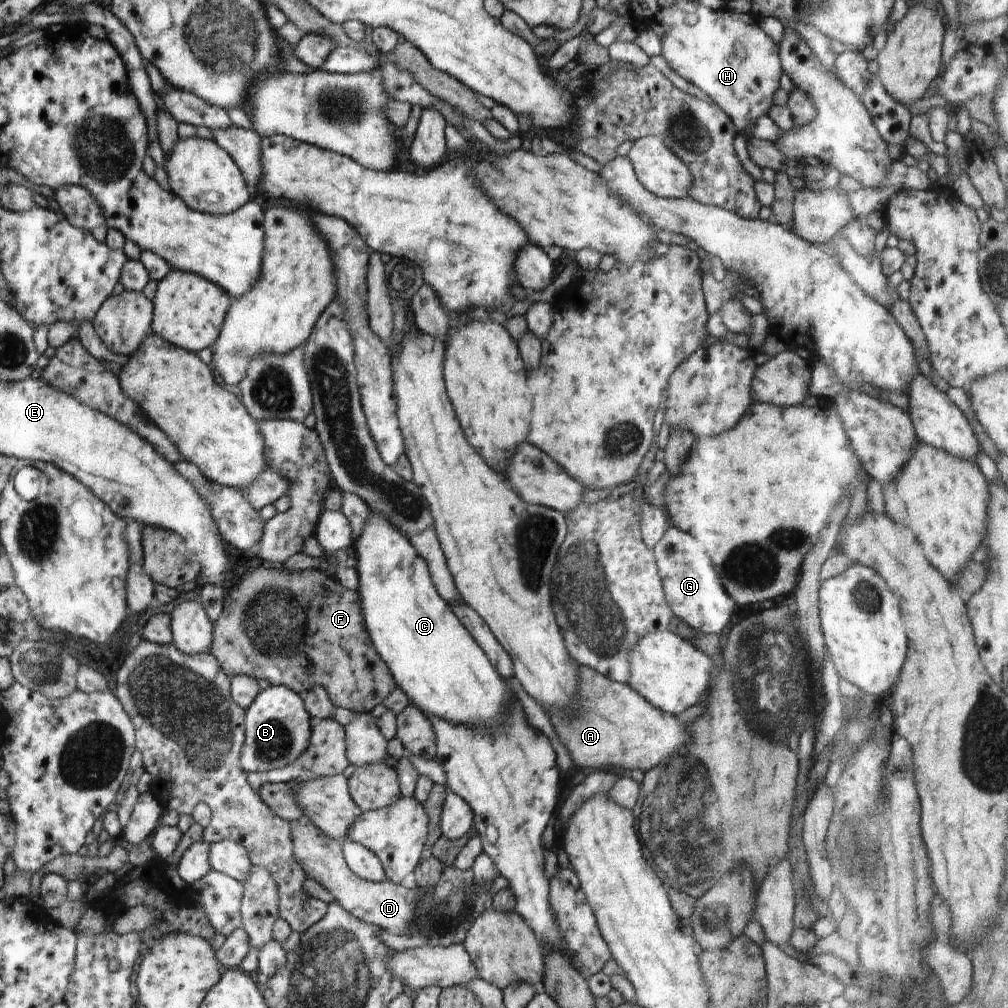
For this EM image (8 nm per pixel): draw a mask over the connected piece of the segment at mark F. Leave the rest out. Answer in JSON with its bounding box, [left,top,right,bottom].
[210,567,397,713]

